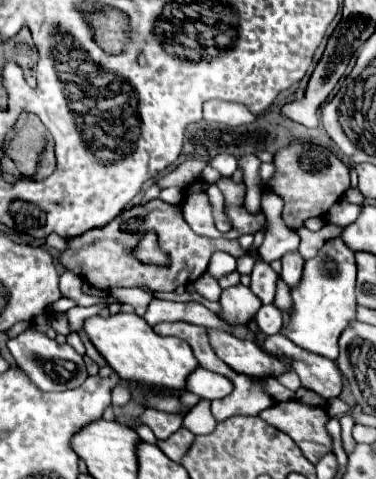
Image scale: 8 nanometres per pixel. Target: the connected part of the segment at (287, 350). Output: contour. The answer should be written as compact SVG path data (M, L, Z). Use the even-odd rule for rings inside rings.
M283 333L265 335L265 341L261 345L269 353L273 351L275 355L287 357L305 389L319 393L323 399L333 399L341 393L341 373L337 371L335 361L309 353L305 349L301 351L301 347L291 339L285 339Z

